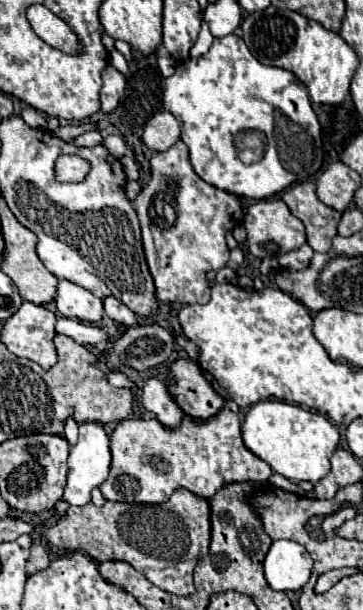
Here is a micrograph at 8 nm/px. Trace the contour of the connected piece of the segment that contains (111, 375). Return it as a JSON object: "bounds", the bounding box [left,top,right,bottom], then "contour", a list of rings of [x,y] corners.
{"bounds":[105,371,133,389],"contour":[[[107,371],[105,377],[107,377],[107,381],[109,381],[111,385],[115,385],[115,387],[129,387],[129,389],[133,389],[133,383],[131,383],[123,373],[119,373],[119,371]]]}

